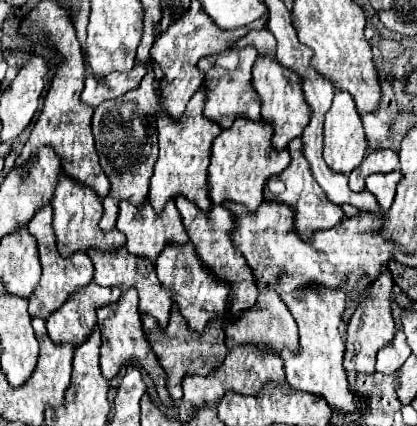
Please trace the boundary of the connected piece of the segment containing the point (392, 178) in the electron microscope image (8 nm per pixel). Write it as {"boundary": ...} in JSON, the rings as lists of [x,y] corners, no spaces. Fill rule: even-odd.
{"boundary":[[[392,171],[392,173],[384,173],[384,175],[372,175],[366,179],[366,189],[376,197],[378,205],[382,207],[382,211],[388,211],[394,195],[396,195],[396,185],[400,181],[400,171]]]}

